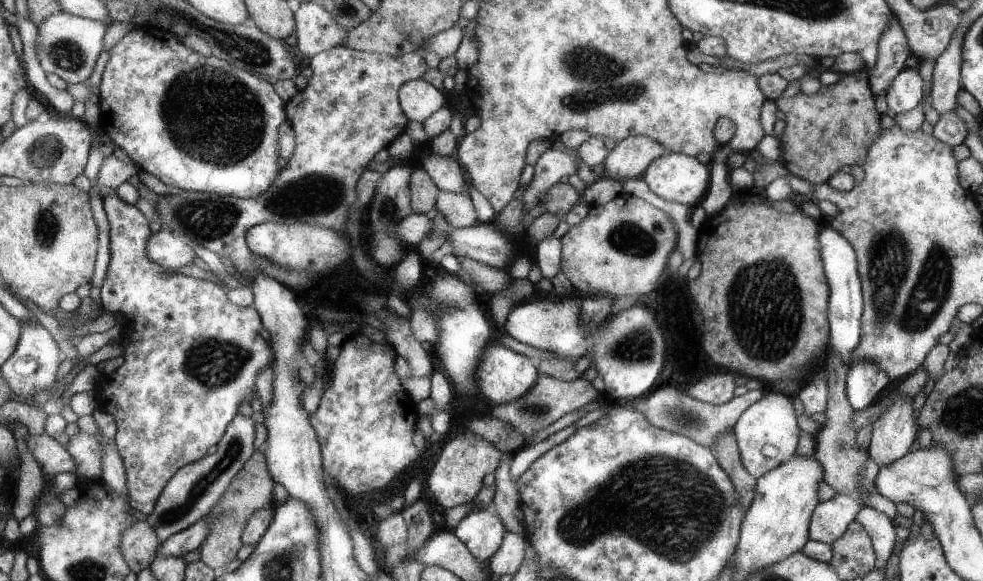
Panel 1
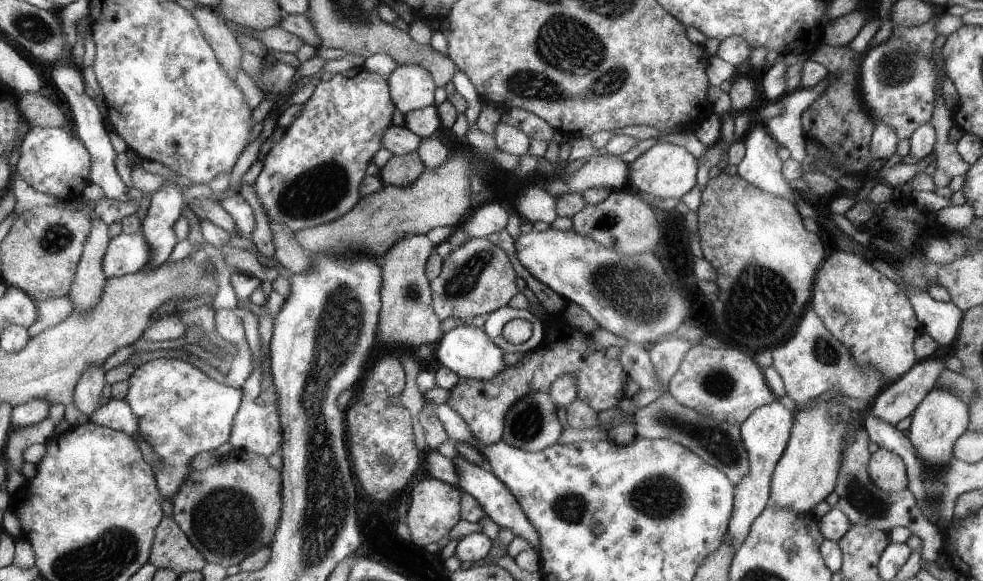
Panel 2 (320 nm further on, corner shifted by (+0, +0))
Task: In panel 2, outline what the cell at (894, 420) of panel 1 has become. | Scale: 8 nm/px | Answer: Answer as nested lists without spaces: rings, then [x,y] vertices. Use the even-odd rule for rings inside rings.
[[[877,449],[866,464],[868,477],[886,493],[899,493],[908,484],[907,468],[894,452]]]

